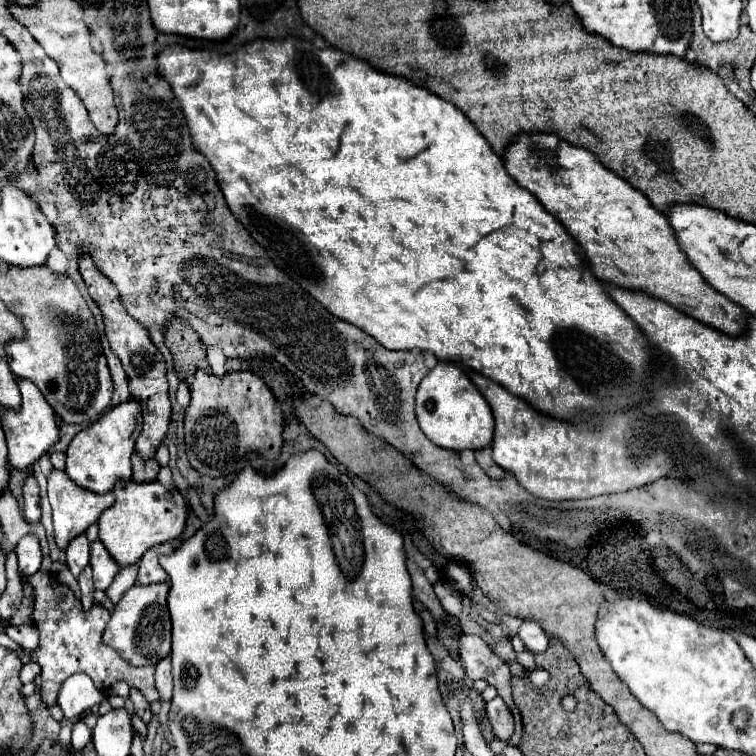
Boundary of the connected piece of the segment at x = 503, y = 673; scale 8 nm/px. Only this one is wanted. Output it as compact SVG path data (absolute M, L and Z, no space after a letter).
M474 635L460 637L460 659L462 659L462 665L470 679L474 679L474 681L486 679L490 685L494 685L498 689L498 695L510 707L510 711L516 719L516 731L514 731L510 743L516 747L524 737L524 725L522 725L520 709L516 707L516 703L512 699L512 689L510 689L512 675L510 675L508 665L480 637L474 637Z

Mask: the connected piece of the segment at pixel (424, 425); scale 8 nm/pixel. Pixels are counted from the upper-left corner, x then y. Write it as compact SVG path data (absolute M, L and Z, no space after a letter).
M438 361L438 365L420 381L416 393L416 417L424 435L438 447L462 451L484 449L492 443L494 417L482 393L468 381L468 375L454 363Z

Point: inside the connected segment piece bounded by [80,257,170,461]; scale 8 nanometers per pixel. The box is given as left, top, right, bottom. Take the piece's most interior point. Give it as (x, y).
(144, 365)

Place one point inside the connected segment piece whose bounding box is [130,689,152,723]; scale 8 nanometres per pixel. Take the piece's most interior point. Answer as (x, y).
(141, 706)

